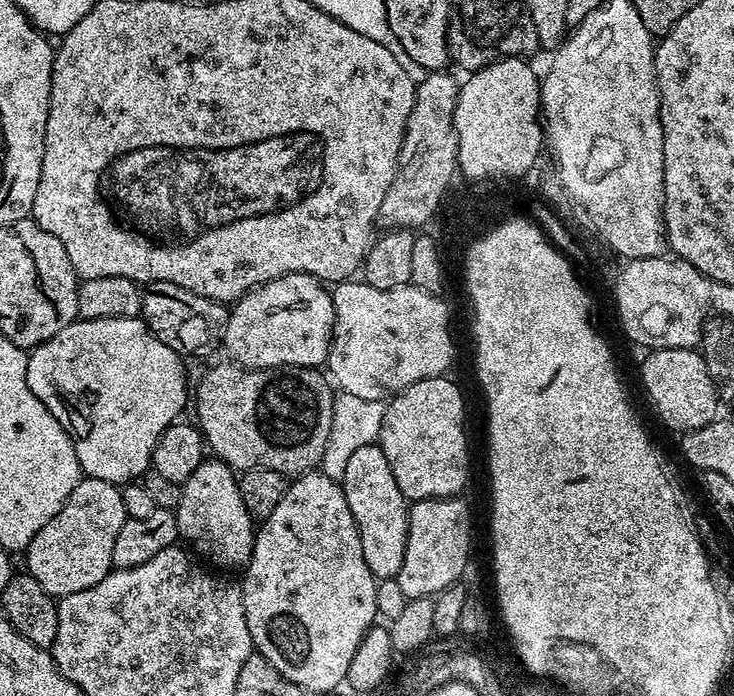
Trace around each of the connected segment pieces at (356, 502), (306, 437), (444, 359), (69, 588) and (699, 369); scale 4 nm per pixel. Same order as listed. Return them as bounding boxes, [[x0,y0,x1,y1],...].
[[342,443,410,581],[194,363,334,478],[326,282,452,401],[26,478,125,598],[640,348,718,434]]

